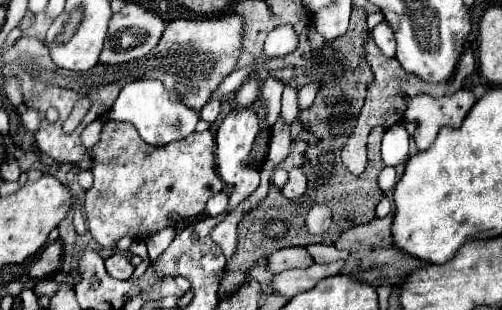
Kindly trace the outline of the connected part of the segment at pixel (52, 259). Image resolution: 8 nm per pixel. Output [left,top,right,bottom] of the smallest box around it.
[29,240,63,280]

